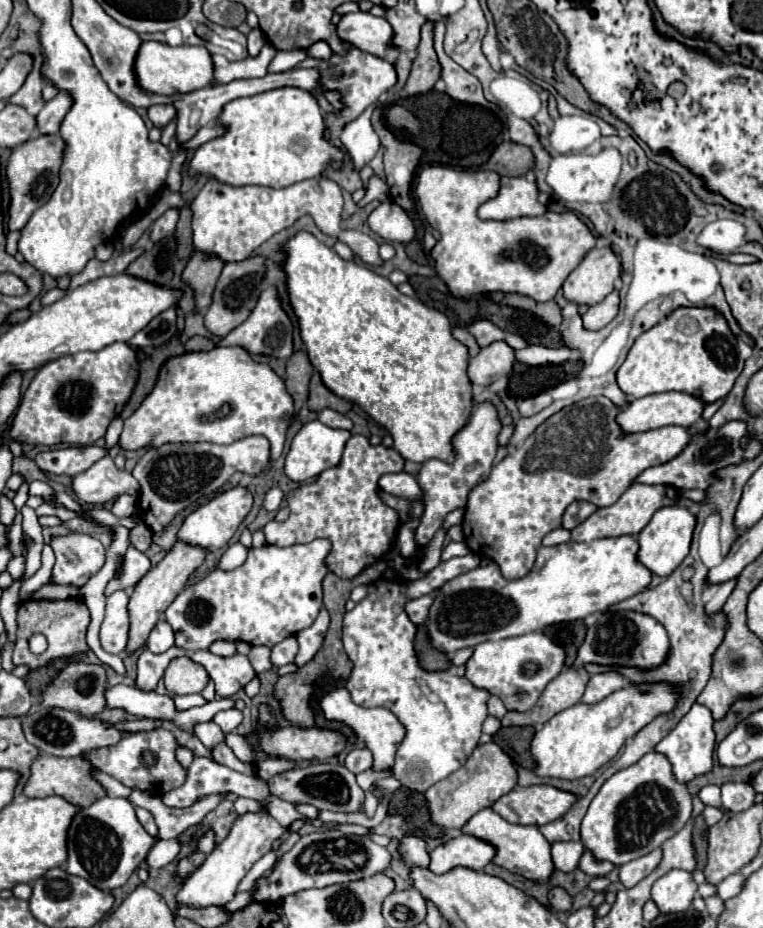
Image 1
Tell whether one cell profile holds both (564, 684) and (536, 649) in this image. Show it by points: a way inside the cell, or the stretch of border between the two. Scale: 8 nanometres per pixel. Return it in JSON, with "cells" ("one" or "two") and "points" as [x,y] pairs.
{"cells":"two","points":[[508,712],[525,712],[532,709],[543,694],[543,691],[547,688],[547,685],[555,677],[558,677],[565,667]]}

